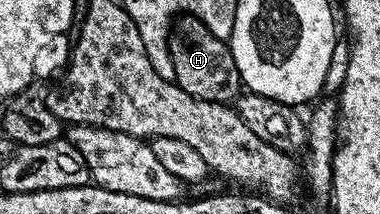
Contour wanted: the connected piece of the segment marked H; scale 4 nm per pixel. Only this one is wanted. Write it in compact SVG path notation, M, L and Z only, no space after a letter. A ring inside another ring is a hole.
M182 16L173 23L170 31L170 55L174 81L184 92L205 102L230 104L243 93L242 77L227 39L217 38L200 19Z

